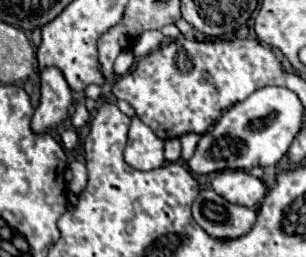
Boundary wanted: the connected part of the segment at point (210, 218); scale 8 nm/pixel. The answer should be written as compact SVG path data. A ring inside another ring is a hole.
M204 192L192 204L194 220L212 236L220 240L234 240L250 232L256 222L256 210L236 206L214 194Z

